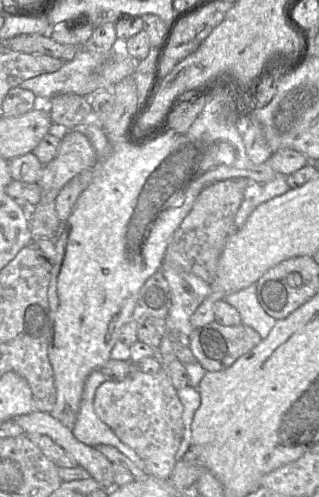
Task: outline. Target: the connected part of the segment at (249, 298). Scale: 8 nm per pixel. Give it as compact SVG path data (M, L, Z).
M257 283L227 295L224 300L238 310L242 323L257 331L262 339L269 335L277 322L260 305L257 298Z

